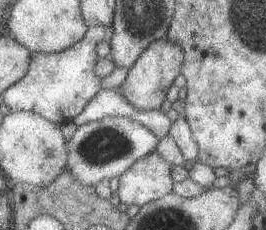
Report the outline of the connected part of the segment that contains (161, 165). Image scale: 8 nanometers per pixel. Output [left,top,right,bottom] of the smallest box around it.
[117,151,177,208]

